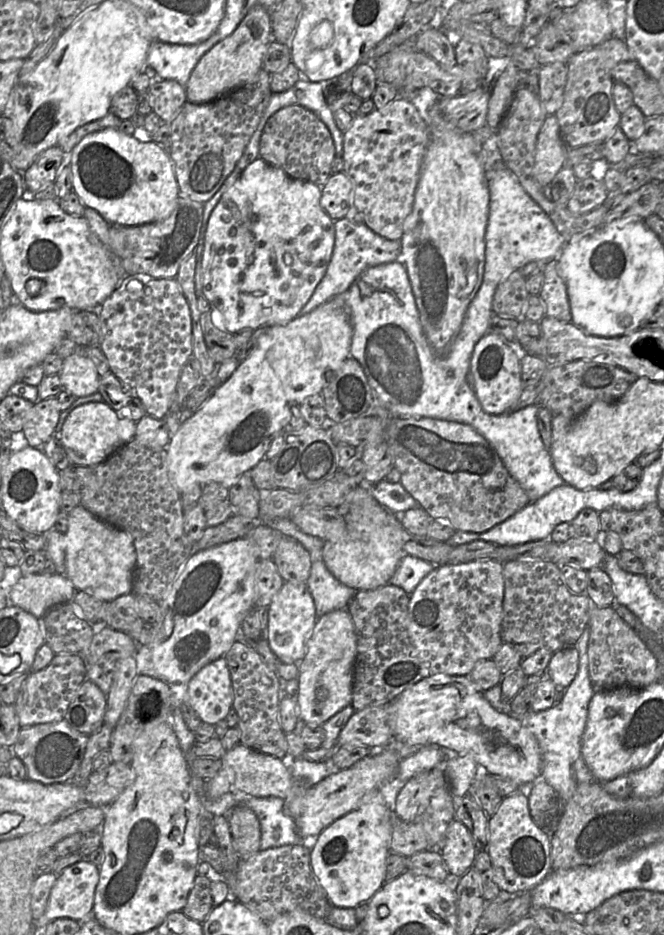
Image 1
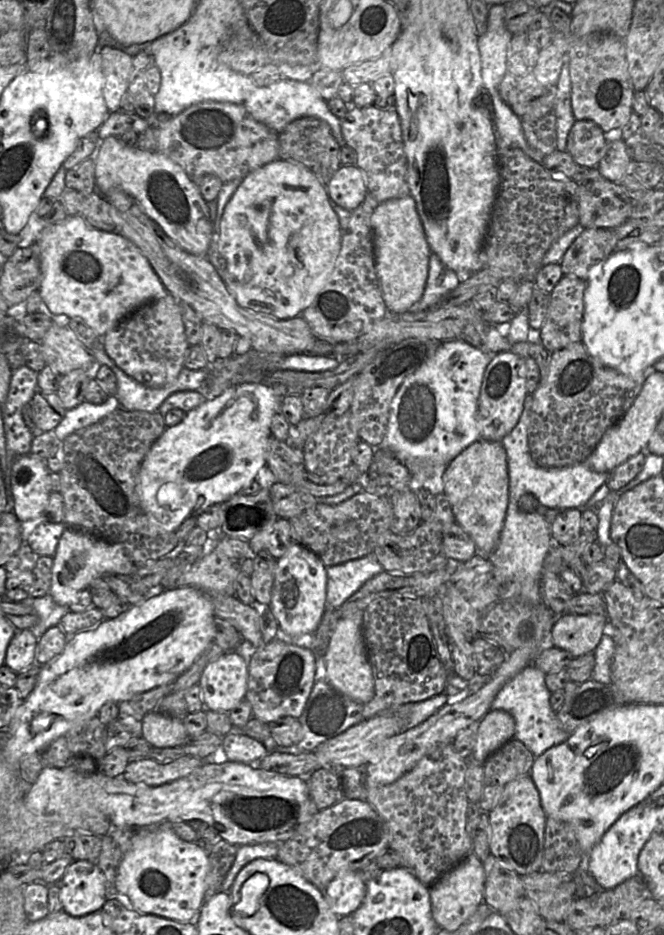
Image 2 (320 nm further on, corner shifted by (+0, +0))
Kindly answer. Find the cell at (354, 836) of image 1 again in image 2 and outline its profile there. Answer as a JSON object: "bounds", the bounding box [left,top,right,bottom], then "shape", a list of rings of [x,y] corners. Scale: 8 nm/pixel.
{"bounds":[324,871,366,916],"shape":[[[357,871],[341,872],[324,889],[324,895],[335,915],[352,916],[365,899],[366,883]]]}

